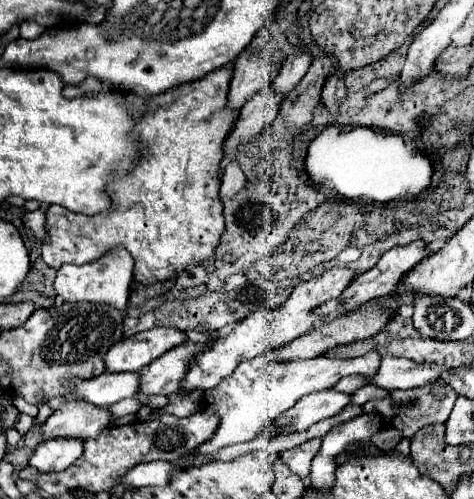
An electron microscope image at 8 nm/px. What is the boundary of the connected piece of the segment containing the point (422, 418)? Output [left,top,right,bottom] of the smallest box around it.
[362,382,458,438]

